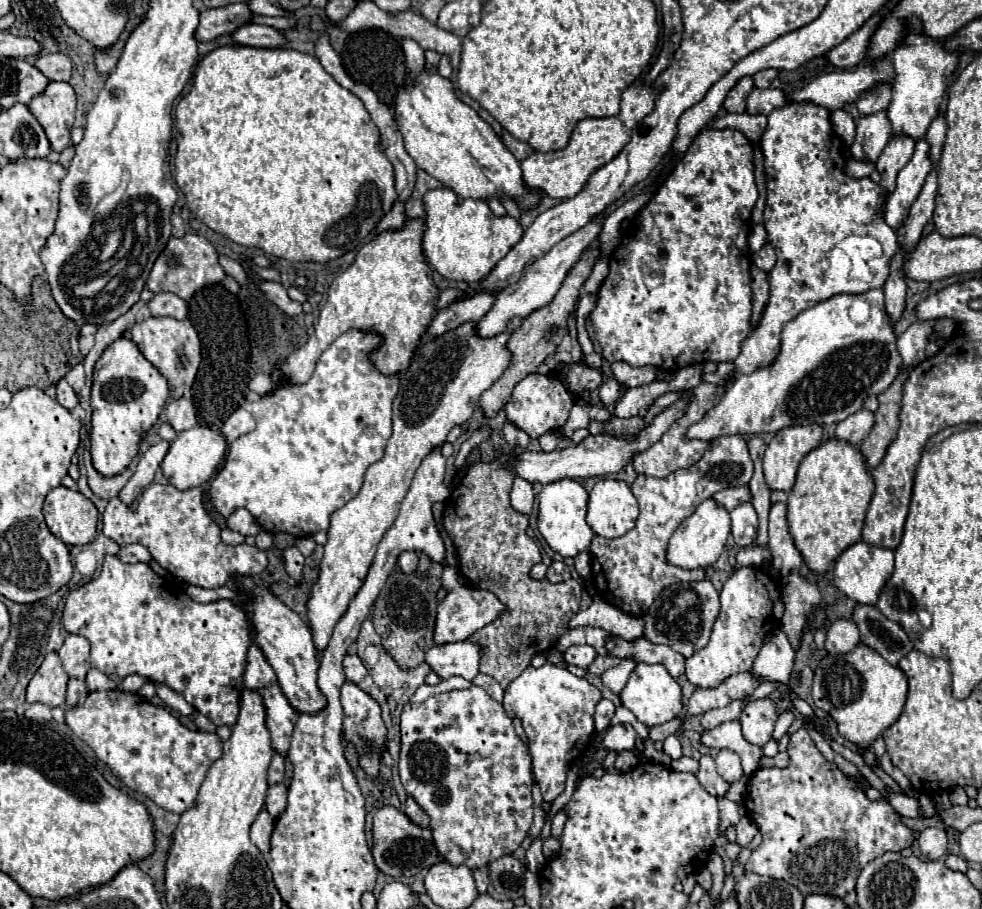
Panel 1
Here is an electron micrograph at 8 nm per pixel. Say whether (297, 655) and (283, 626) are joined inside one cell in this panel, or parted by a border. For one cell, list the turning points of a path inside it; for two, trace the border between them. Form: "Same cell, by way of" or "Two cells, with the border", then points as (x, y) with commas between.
Same cell, by way of (293, 641)

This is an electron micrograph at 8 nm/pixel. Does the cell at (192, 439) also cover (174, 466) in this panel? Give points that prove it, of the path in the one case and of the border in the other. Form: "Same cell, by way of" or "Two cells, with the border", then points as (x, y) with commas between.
Same cell, by way of (183, 451)

